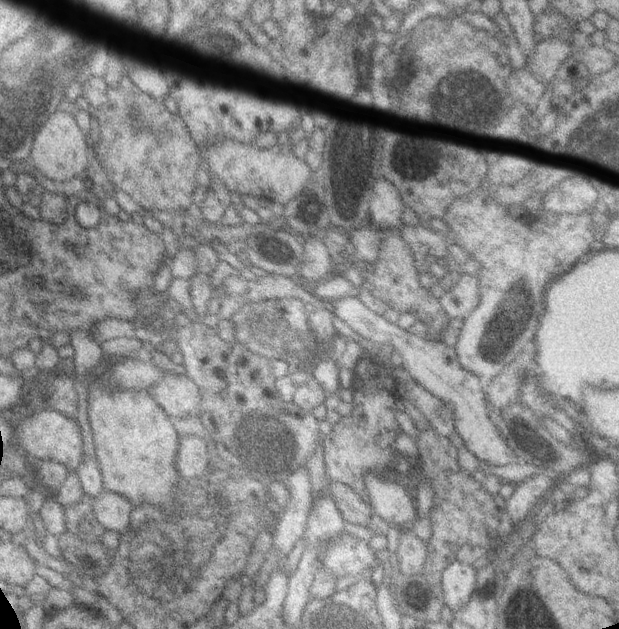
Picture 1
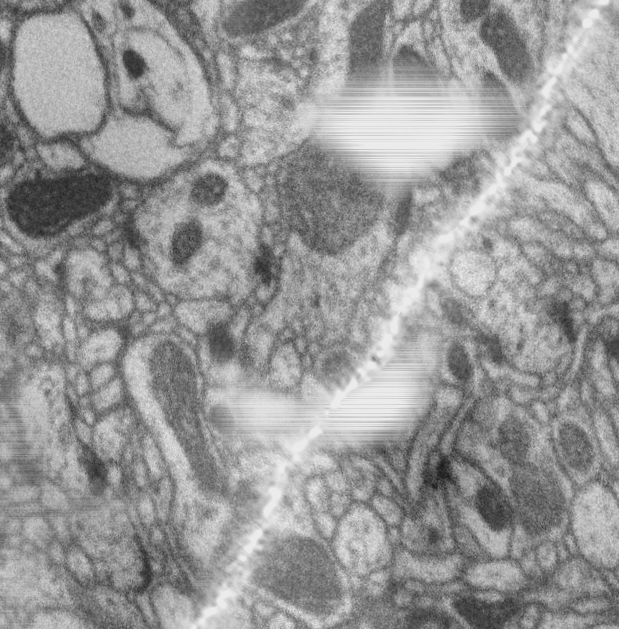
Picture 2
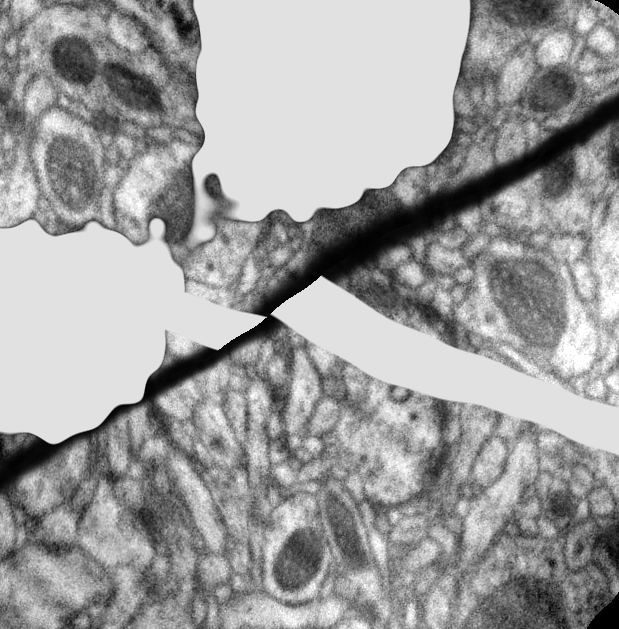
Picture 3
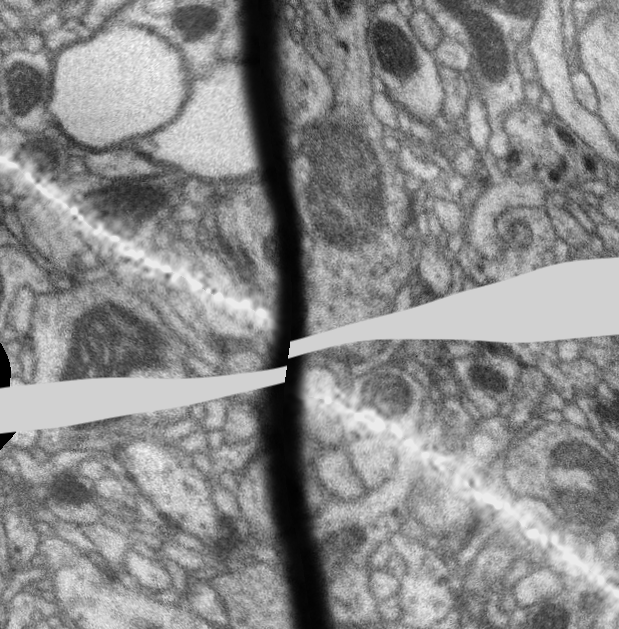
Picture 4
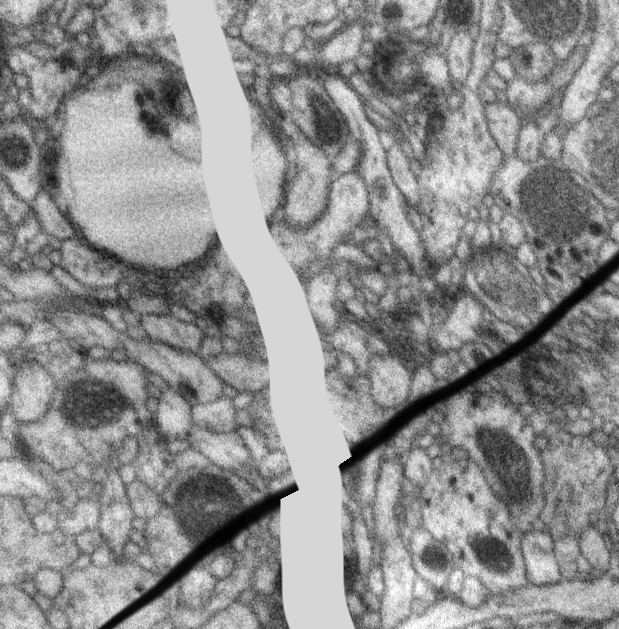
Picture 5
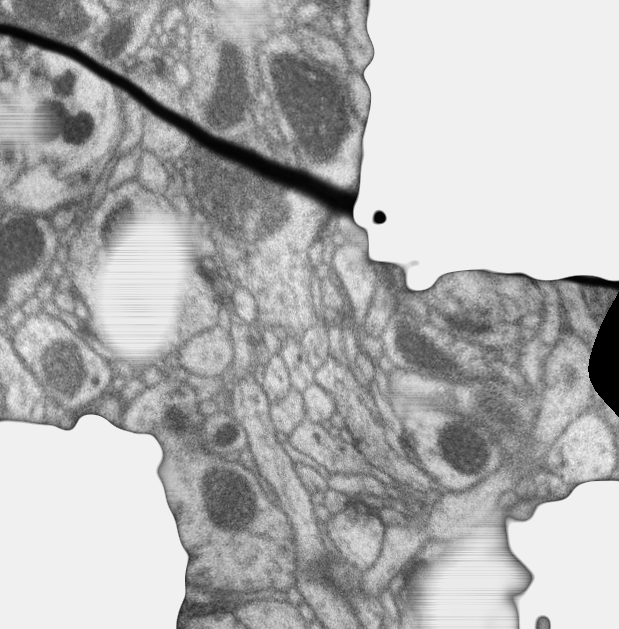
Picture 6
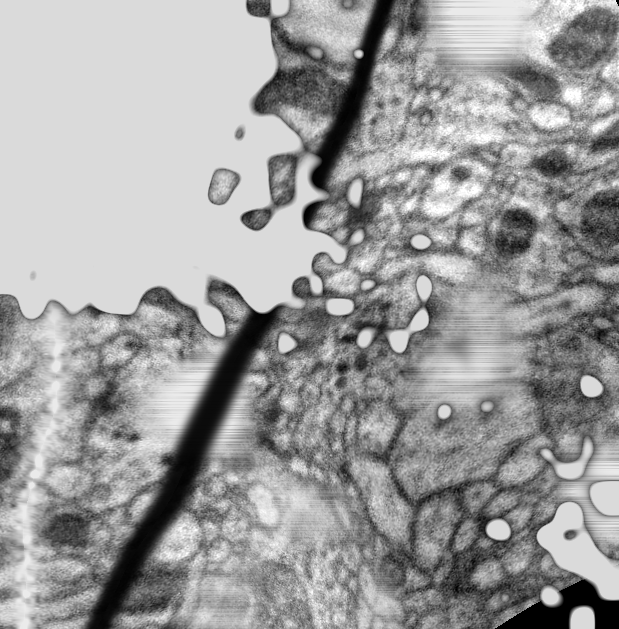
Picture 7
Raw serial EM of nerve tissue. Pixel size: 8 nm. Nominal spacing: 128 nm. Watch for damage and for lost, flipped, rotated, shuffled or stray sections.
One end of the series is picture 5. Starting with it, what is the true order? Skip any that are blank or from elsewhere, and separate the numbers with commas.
5, 1, 7, 4, 2, 6, 3

